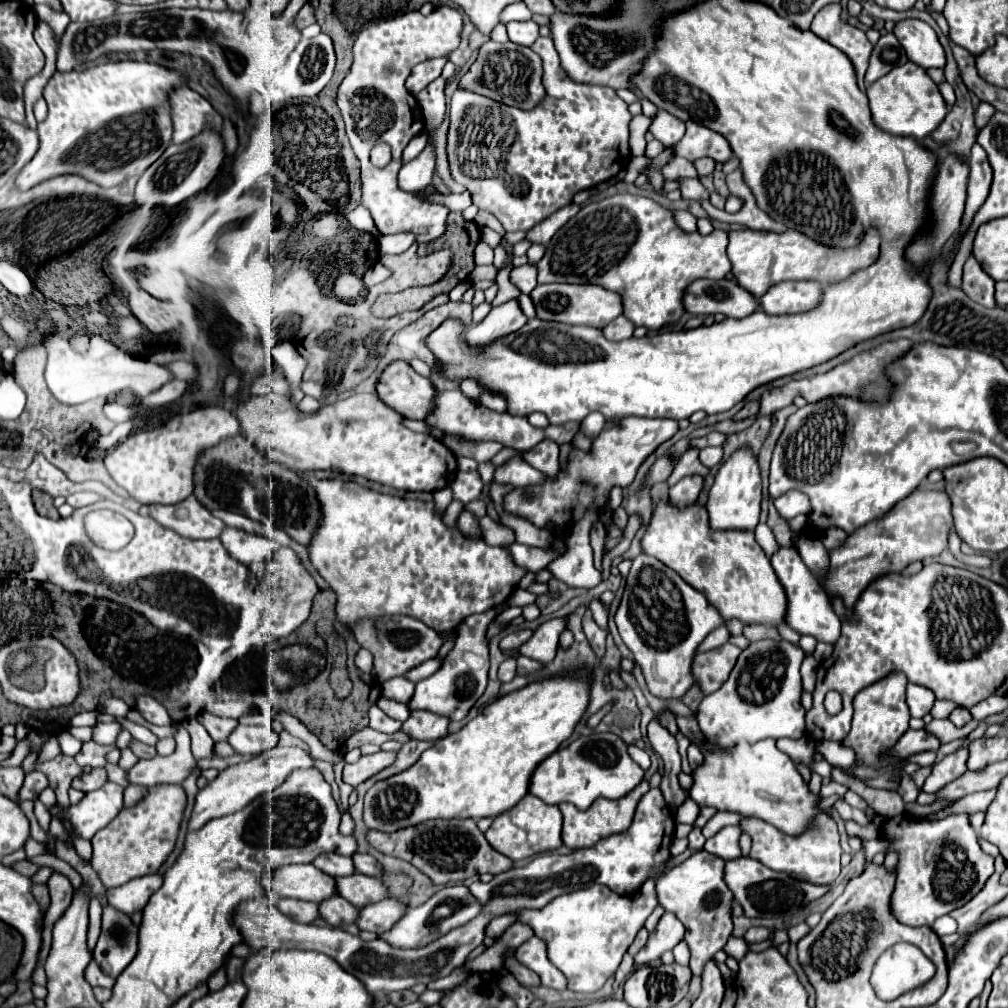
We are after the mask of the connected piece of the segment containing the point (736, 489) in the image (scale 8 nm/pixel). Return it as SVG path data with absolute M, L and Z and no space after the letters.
M740 448L730 460L720 464L714 486L710 488L706 510L710 514L710 528L716 530L754 530L760 518L760 470L754 454Z

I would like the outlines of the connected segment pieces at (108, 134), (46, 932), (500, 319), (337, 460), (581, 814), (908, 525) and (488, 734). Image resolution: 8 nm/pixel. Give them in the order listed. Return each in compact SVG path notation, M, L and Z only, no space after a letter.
M138 60L104 62L88 70L54 72L44 88L48 118L38 124L40 148L16 174L16 190L26 192L44 180L64 174L82 176L102 188L114 188L128 178L140 176L170 146L170 94L184 82L186 78L176 70Z
M60 872L52 874L52 878L48 880L48 890L50 890L50 906L48 906L43 920L42 948L38 956L38 964L42 964L42 966L45 964L51 948L54 924L62 916L64 908L70 904L72 894L74 894L74 888L72 888L70 880Z
M510 300L498 308L492 308L490 314L480 322L474 324L466 334L466 344L474 344L474 348L482 348L482 344L492 344L510 332L516 332L528 322L522 314L518 300Z
M278 394L252 396L242 406L234 410L244 436L248 436L264 454L268 448L268 458L272 462L284 464L296 472L312 472L312 470L334 470L352 476L362 476L372 482L380 482L398 490L410 492L436 492L450 486L458 472L456 456L450 448L446 448L438 438L430 434L418 434L404 426L404 416L398 416L390 406L382 404L376 394L354 394L346 400L324 404L314 414L302 414L294 408L292 400Z
M642 780L642 784L638 784L638 788L634 788L632 792L628 792L626 796L618 798L618 800L606 800L606 798L598 798L588 810L578 810L574 808L574 804L560 804L560 812L564 816L564 828L562 828L562 840L568 848L572 850L578 850L578 848L590 848L594 846L596 842L600 842L602 838L608 838L612 834L620 834L624 832L632 818L634 818L634 812L636 812L636 806L640 802L640 798L648 792L648 782Z
M918 488L900 500L884 518L858 528L840 548L830 550L830 574L826 576L830 580L824 580L824 588L832 596L842 596L846 608L852 608L860 592L866 590L874 578L902 572L916 560L924 562L926 558L940 556L948 548L952 530L954 518L950 496L946 496L944 490Z
M588 672L562 674L554 680L532 682L516 692L490 702L484 712L470 720L462 730L434 742L420 760L408 770L376 782L364 796L362 820L370 830L396 832L426 820L466 820L466 818L496 818L514 808L528 794L528 780L532 770L550 756L574 730L582 718L588 702Z

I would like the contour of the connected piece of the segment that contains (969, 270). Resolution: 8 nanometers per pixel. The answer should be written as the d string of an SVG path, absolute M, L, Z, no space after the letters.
M974 254L968 256L964 264L964 278L962 278L962 290L970 300L976 304L982 304L986 308L994 308L994 280L980 268Z

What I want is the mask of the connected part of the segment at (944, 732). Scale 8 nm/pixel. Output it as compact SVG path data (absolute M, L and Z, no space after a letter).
M932 720L930 724L924 726L924 730L926 730L928 734L936 736L942 744L946 744L946 742L952 742L952 740L958 740L958 738L966 738L976 726L978 726L976 720L968 722L968 724L962 726L962 728L956 728L950 720Z

